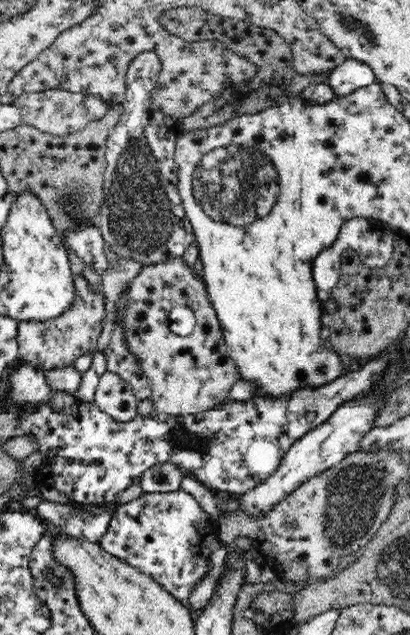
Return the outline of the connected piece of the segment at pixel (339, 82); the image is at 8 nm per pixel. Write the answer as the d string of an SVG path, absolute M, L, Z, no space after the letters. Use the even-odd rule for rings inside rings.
M346 58L339 66L331 70L327 82L333 87L335 97L342 97L355 92L355 89L374 83L376 77L365 61Z

